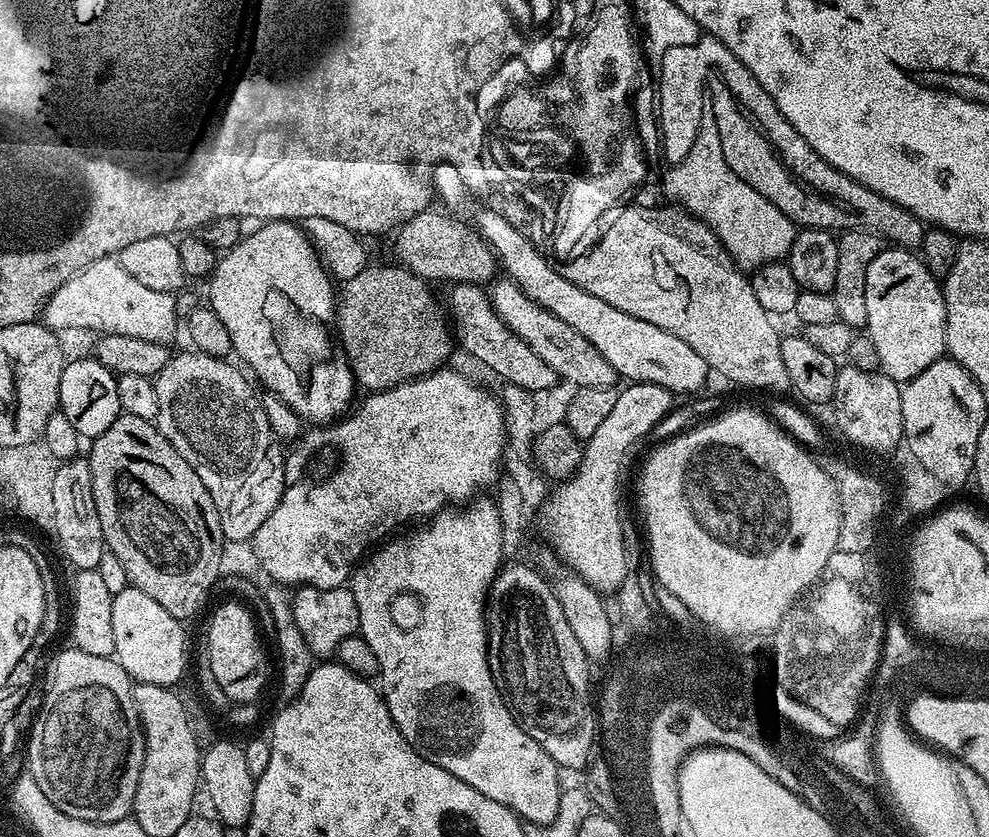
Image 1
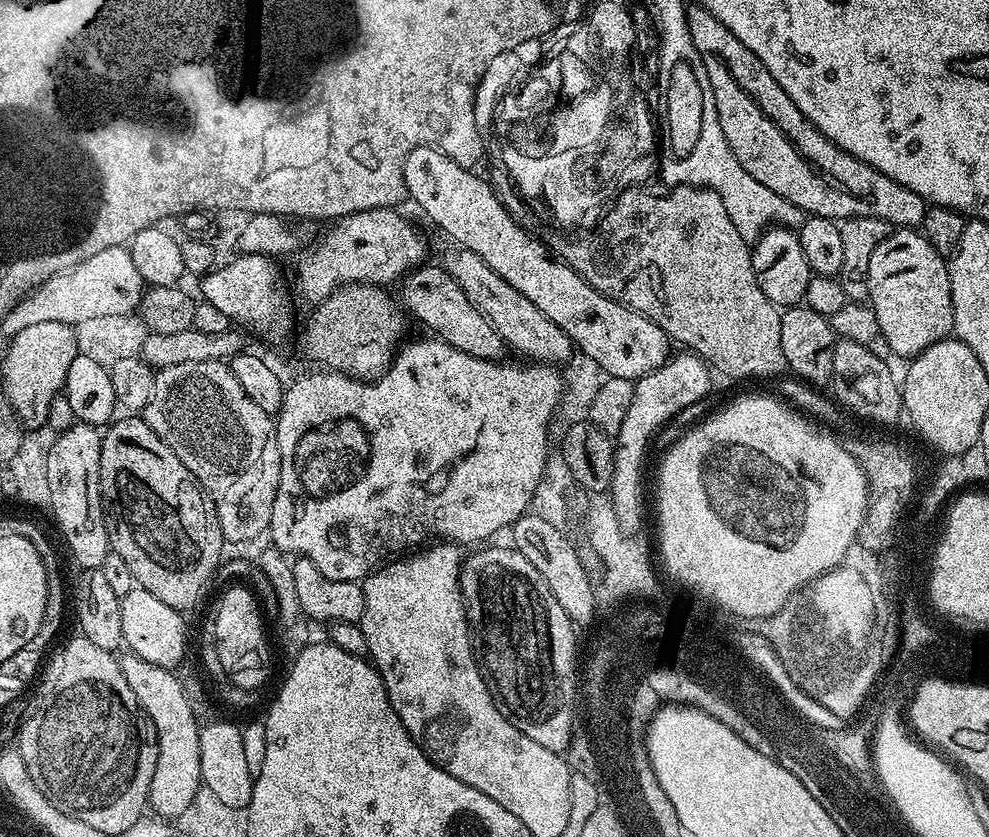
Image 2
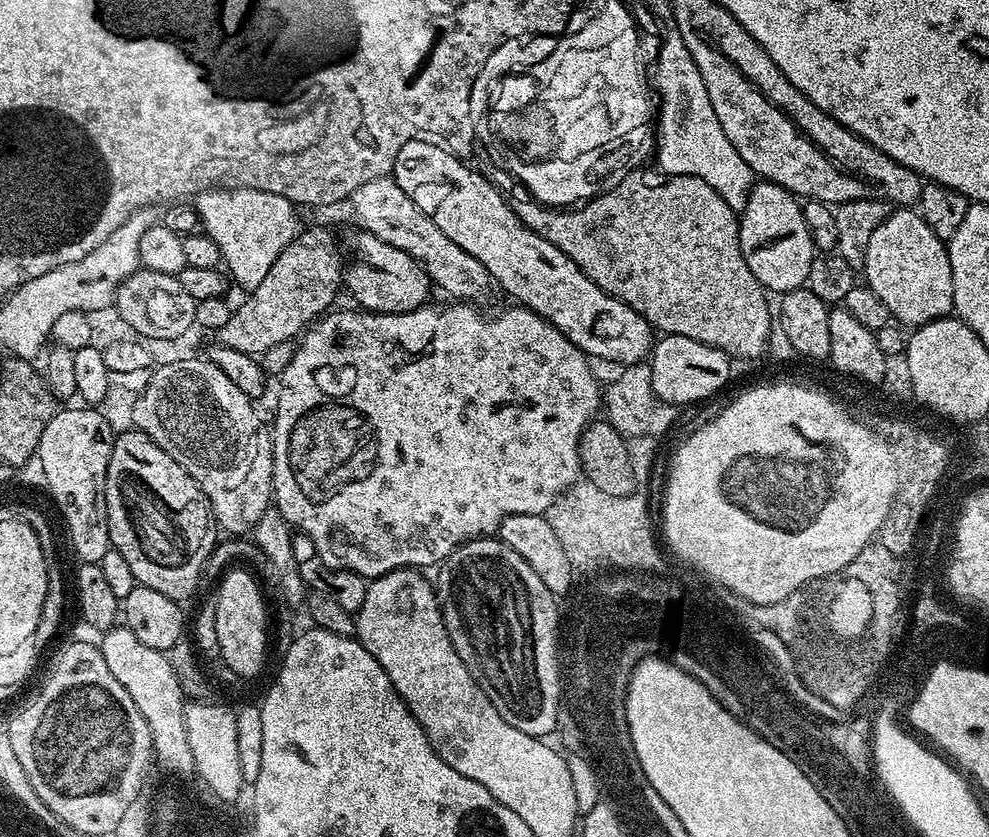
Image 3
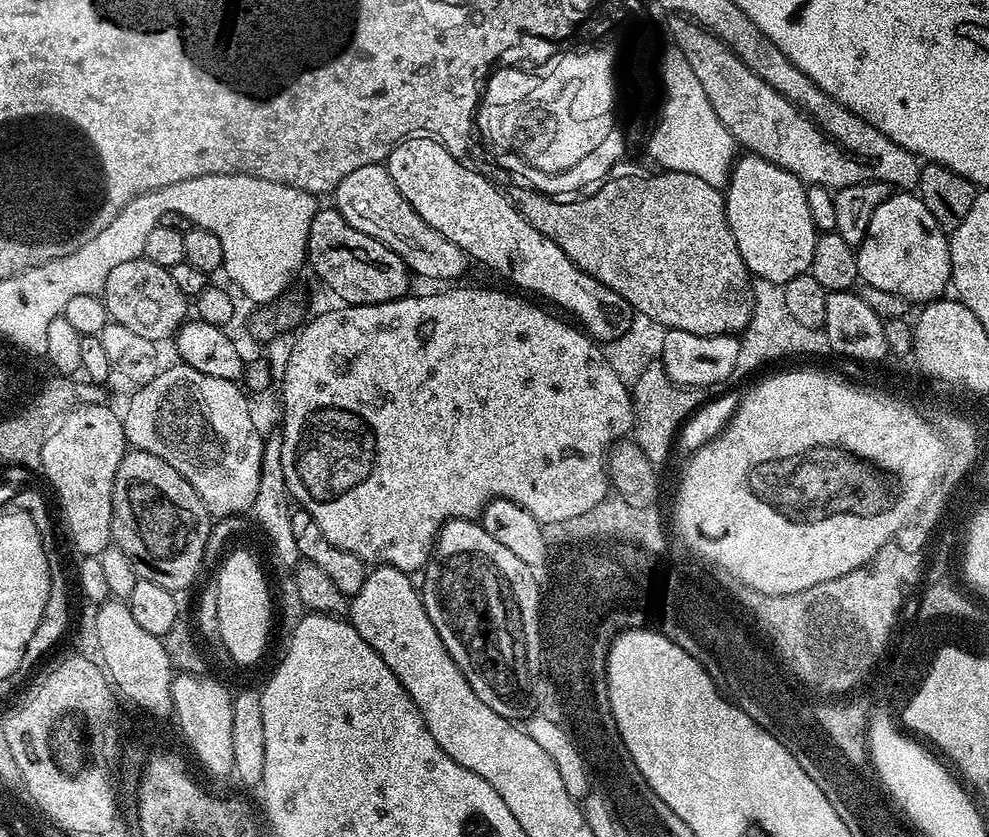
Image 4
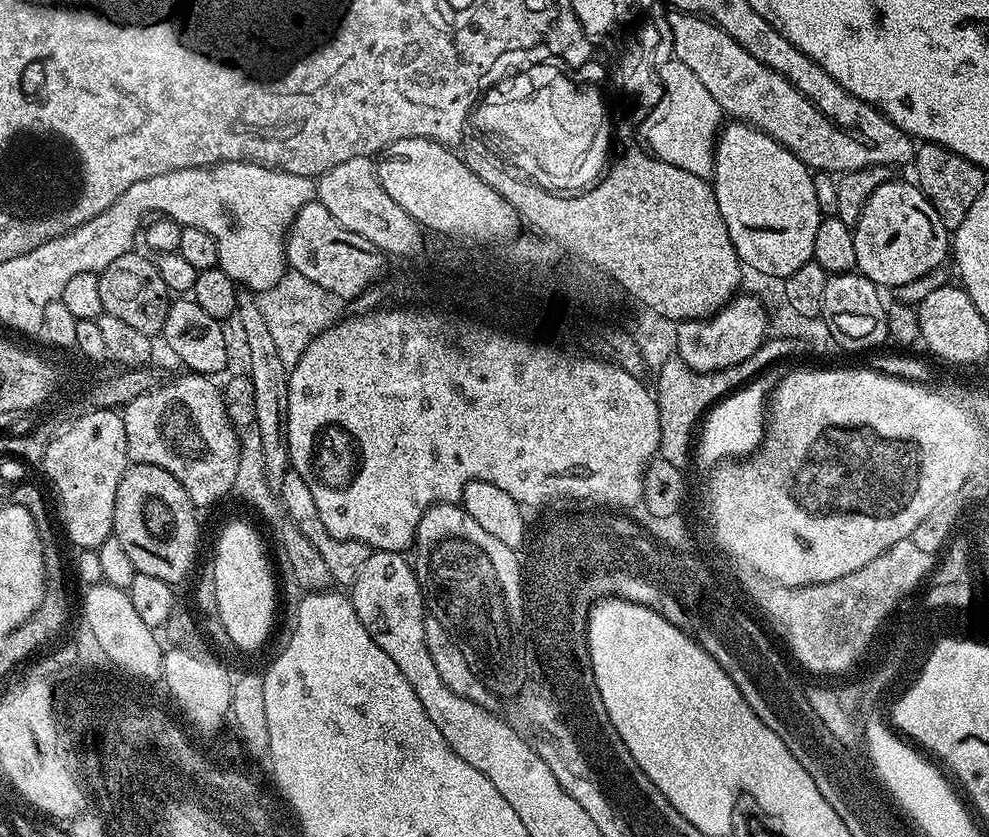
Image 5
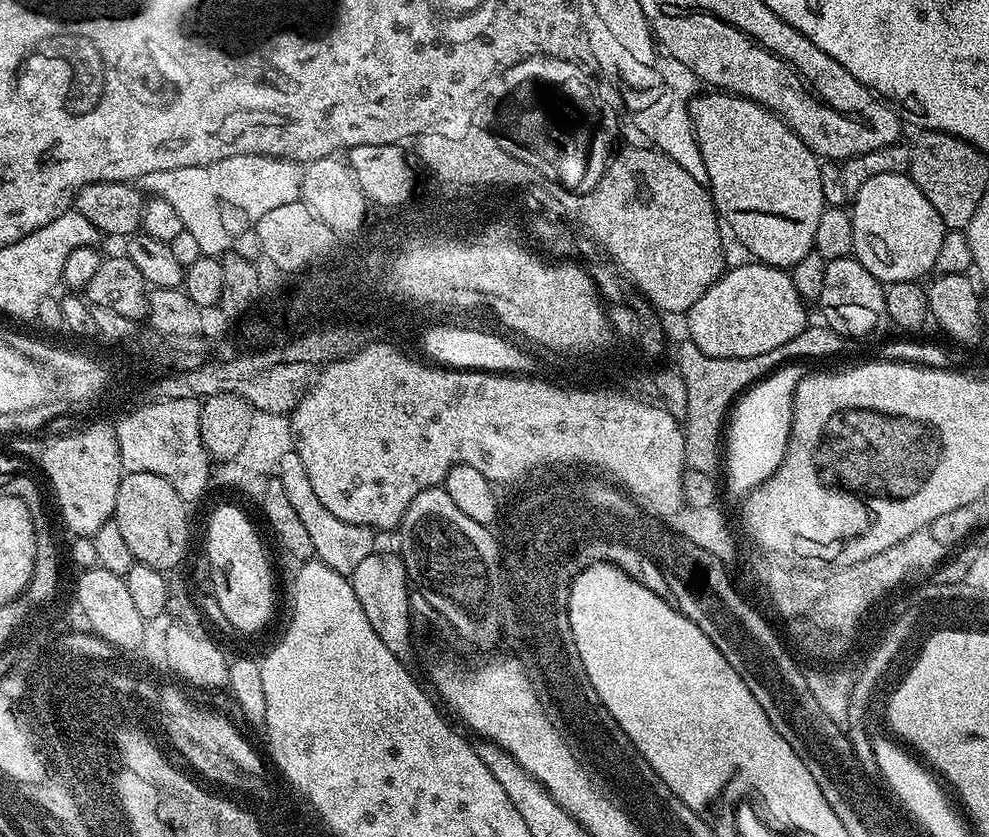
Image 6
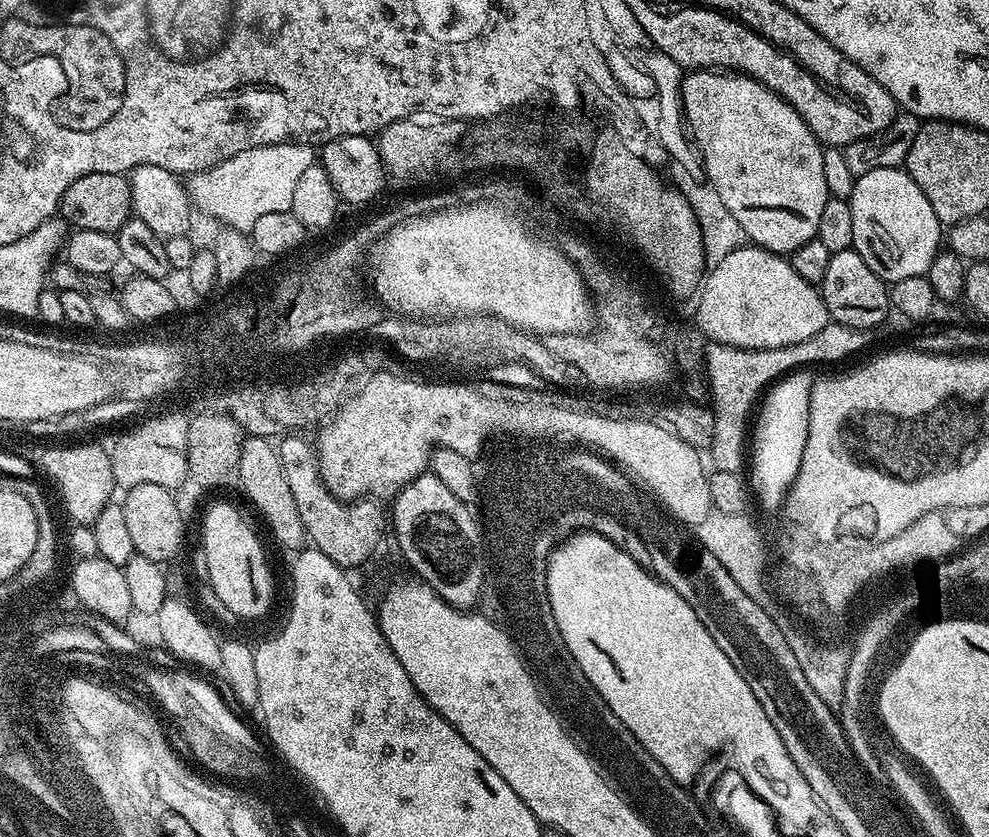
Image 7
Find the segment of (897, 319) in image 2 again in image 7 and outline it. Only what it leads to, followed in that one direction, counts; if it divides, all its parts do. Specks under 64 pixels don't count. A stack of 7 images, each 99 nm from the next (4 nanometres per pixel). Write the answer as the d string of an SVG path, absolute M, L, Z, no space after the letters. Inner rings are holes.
M903 167L870 170L870 174L858 176L850 203L854 214L852 247L874 274L891 282L927 273L942 248L942 225L926 194Z

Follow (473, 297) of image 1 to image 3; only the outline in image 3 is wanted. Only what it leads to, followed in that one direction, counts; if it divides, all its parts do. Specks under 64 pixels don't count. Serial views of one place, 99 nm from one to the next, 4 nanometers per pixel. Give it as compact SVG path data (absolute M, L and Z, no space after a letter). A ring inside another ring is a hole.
M363 230L353 234L352 248L356 257L347 265L342 284L363 311L402 314L425 307L426 302L431 301L428 299L434 293L432 279L406 250L398 250L398 246L390 246Z

